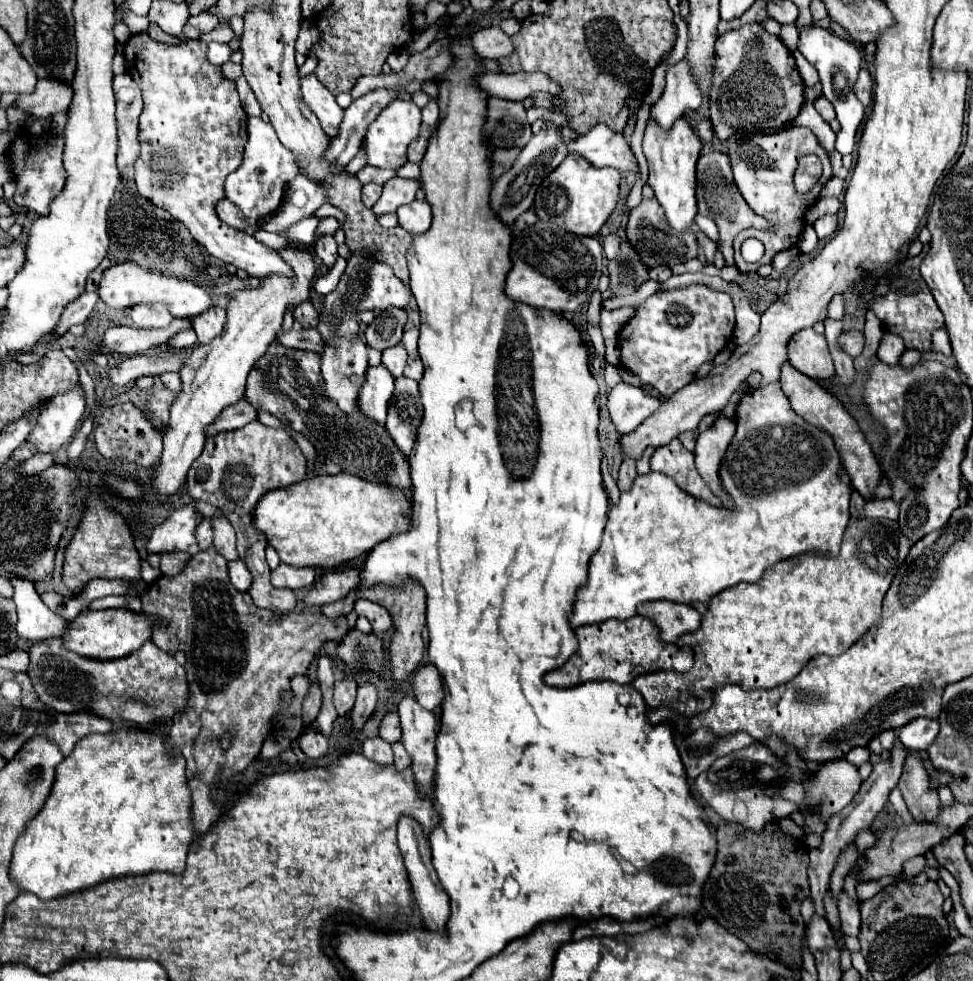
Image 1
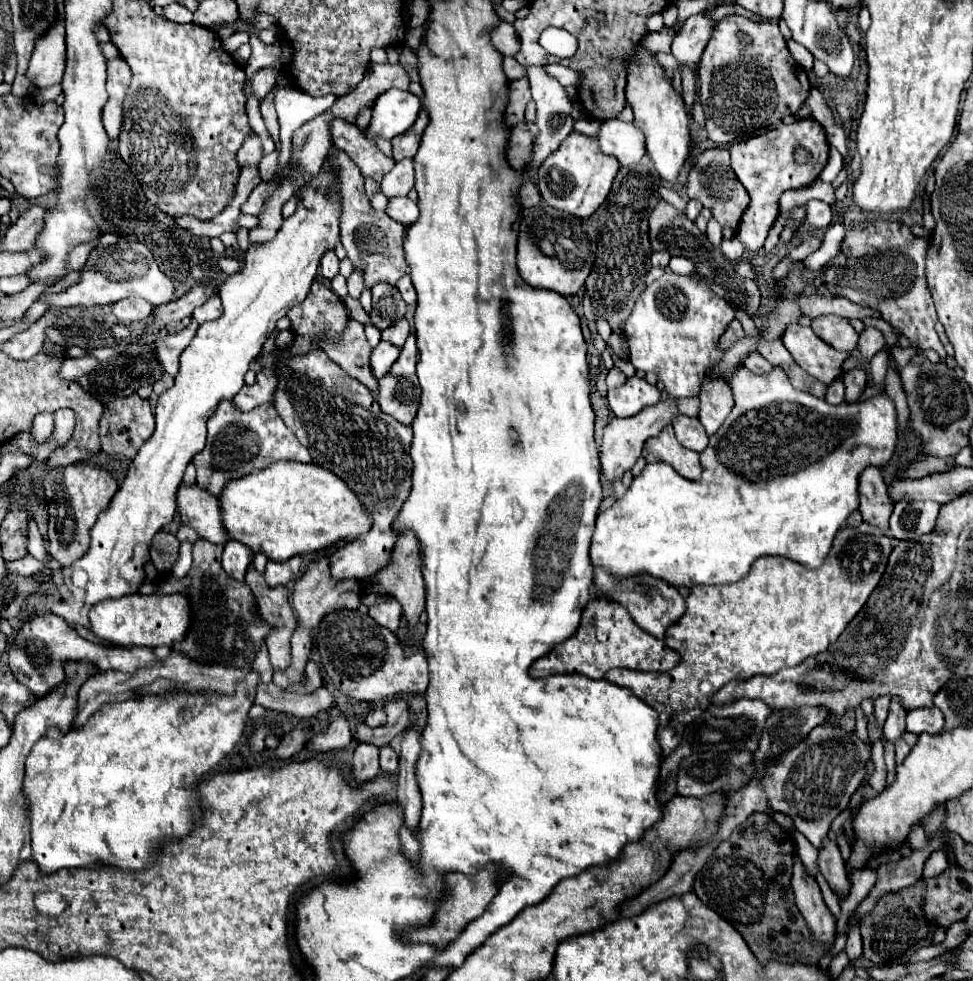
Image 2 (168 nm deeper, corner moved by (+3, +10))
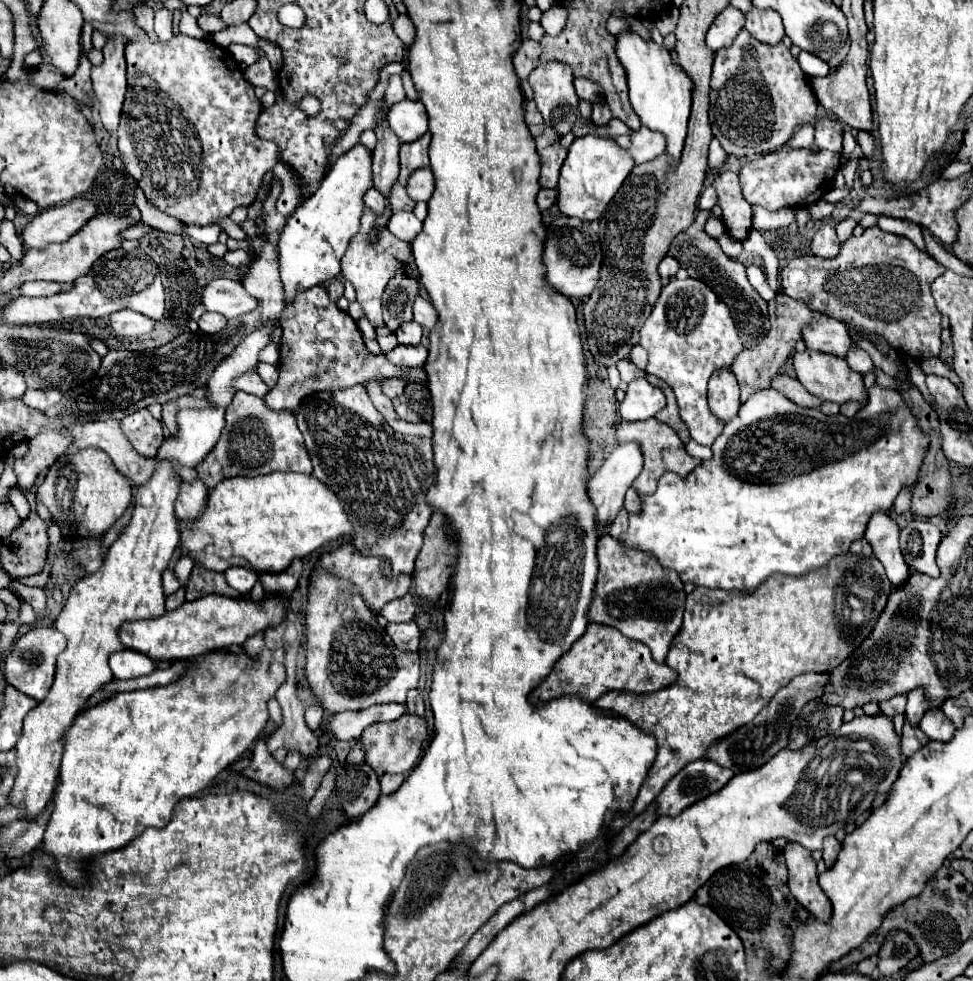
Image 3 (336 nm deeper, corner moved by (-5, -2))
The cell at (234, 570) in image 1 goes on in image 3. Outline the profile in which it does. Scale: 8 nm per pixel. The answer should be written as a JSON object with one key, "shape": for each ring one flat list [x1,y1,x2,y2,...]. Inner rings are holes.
{"shape":[[233,566,225,572,225,578,229,582,231,588,239,590,241,594,249,594,251,588,255,586,259,574,255,570,249,570,249,568,241,568,241,566]]}

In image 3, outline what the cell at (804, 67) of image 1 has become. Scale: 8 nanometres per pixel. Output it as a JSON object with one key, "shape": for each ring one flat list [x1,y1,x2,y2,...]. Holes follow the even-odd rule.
{"shape":[[801,52,797,60,799,60,801,70,803,70,809,78,813,78,813,76,825,76,825,74,829,72,829,66,827,66,821,58,817,58,815,54,811,54,811,52]]}

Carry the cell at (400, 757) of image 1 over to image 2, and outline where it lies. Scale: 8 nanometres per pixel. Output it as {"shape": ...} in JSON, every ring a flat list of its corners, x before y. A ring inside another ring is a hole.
{"shape":[[383,746,379,750,379,764,381,764,381,770,385,774,395,774,397,772,397,766,399,766,397,752,391,746]]}

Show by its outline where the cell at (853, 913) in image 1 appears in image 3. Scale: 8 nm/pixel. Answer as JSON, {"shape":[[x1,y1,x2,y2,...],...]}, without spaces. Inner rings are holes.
{"shape":[[835,836,831,838,825,838,825,844,823,844,823,860,825,860,825,866,831,868,839,856,839,850,841,850,841,844,835,840]]}

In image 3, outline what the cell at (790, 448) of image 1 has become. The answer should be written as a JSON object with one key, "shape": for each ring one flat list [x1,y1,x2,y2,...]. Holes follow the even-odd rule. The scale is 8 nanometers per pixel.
{"shape":[[873,386,869,390,869,402,863,406,855,418,847,418,843,414,837,416,825,416,821,410,803,408,785,398,781,392,773,388,757,390,749,396,747,402,743,402,739,416,733,418,729,424,725,424,721,436,713,442,713,458,701,462,685,480,681,480,677,474,663,474,659,478,657,490,653,494,641,496,641,508,639,512,629,514,629,530,619,536,619,544,625,550,641,550,657,558,657,562,663,568,675,570,681,576,681,582,691,582,693,586,703,588,721,588,721,590,737,590,743,594,753,594,771,574,791,574,791,576,805,576,813,570,819,570,825,566,835,554,849,552,849,546,853,540,863,538,867,522,873,512,877,510,889,510,895,502,895,496,903,486,915,486,915,476,919,472,919,466,923,462,925,450,929,444,929,436,919,430,913,414,907,410,901,394,897,390]]}

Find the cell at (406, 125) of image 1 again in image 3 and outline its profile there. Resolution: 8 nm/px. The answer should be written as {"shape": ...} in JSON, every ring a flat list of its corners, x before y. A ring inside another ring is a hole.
{"shape":[[401,100,399,104,393,104,387,114,389,128,395,132,395,136,401,142,411,142,421,138,427,132,427,112,421,102,413,100]]}

